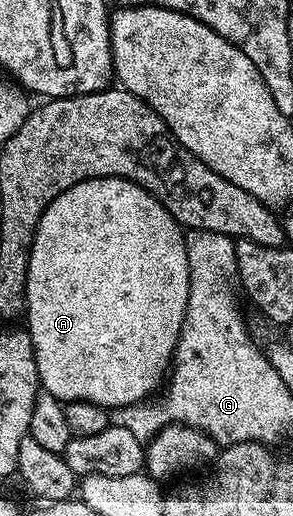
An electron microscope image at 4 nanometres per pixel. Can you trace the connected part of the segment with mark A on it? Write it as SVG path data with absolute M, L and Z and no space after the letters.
M90 178L81 184L73 184L61 196L45 208L33 236L33 248L29 252L29 280L27 281L27 312L25 329L32 336L39 385L46 393L66 404L77 400L89 400L108 408L134 406L142 402L155 389L160 389L168 373L175 345L183 327L189 304L189 256L184 227L153 197L146 188L127 178Z

